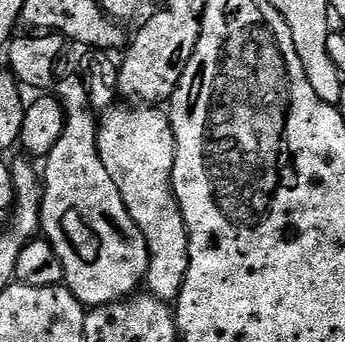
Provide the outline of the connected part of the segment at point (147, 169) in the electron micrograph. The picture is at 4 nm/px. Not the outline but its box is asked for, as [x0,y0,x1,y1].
[96,106,190,304]

